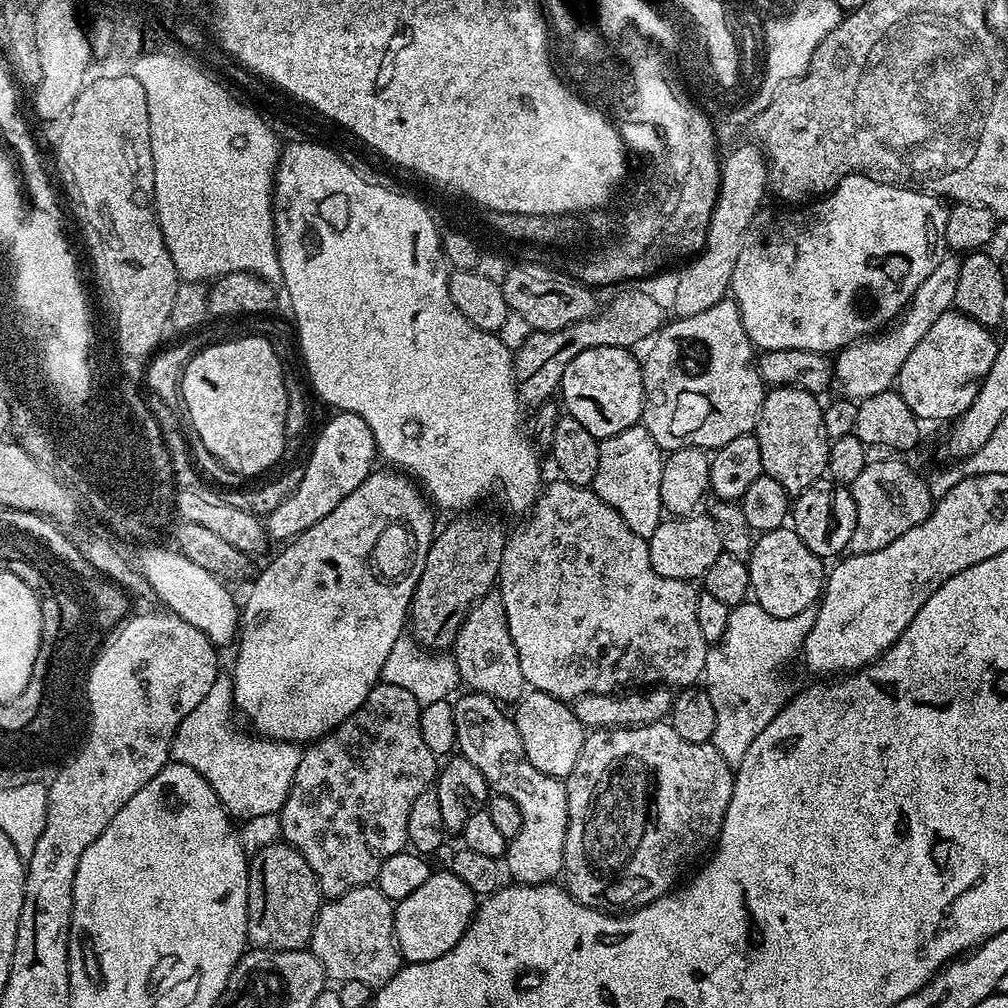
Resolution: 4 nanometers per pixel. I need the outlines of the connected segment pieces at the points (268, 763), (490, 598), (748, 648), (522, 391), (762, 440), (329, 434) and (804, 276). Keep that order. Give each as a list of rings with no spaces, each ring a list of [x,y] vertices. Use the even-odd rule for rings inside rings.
[[[221,674],[214,686],[210,686],[210,694],[206,694],[206,698],[202,698],[186,718],[182,718],[172,736],[171,759],[198,770],[198,774],[202,774],[218,794],[229,817],[243,822],[262,814],[277,814],[294,782],[301,749],[292,742],[269,740],[259,734],[249,735],[247,731],[244,733],[236,728],[232,712],[234,716],[232,678]]]
[[[488,593],[470,607],[453,640],[452,657],[461,683],[467,689],[504,704],[515,703],[522,697],[526,688],[524,675],[499,593]]]
[[[743,602],[733,607],[728,613],[726,634],[722,634],[719,644],[711,645],[708,649],[706,666],[702,677],[703,687],[710,694],[710,702],[714,702],[714,734],[710,743],[733,766],[740,764],[746,758],[746,750],[750,750],[750,742],[770,726],[770,722],[778,715],[789,699],[790,692],[784,689],[780,681],[780,671],[801,655],[806,634],[816,621],[815,611],[809,610],[802,614],[794,614],[794,618],[774,618],[762,610],[755,602]]]
[[[624,292],[616,296],[608,305],[586,320],[579,320],[562,330],[549,332],[529,331],[528,337],[515,349],[512,358],[512,369],[516,379],[516,395],[525,405],[535,406],[551,400],[557,395],[564,367],[582,350],[598,346],[614,346],[631,349],[639,340],[647,341],[655,337],[665,323],[664,308],[648,292]],[[648,336],[648,337],[647,337]]]
[[[772,386],[765,391],[755,437],[762,450],[762,473],[774,478],[790,494],[804,492],[828,471],[830,439],[823,425],[824,408],[813,393],[794,386]]]
[[[337,411],[324,424],[320,437],[312,444],[312,453],[308,456],[308,462],[303,465],[304,473],[293,493],[272,512],[266,516],[266,532],[279,542],[291,542],[297,536],[301,536],[314,522],[322,522],[346,494],[354,494],[362,482],[366,482],[368,475],[374,471],[378,453],[374,434],[370,426],[366,426],[363,418],[358,414]]]
[[[853,174],[842,178],[842,182],[838,182],[836,188],[819,197],[811,206],[792,206],[787,209],[789,212],[779,212],[776,208],[768,208],[769,206],[761,207],[752,220],[751,226],[746,230],[744,241],[740,243],[738,262],[734,262],[730,289],[731,299],[735,300],[740,311],[742,326],[748,337],[752,339],[753,345],[765,352],[793,348],[794,350],[835,354],[848,344],[854,343],[855,340],[887,329],[907,308],[918,286],[926,282],[926,278],[930,278],[934,266],[938,266],[938,262],[946,254],[944,239],[946,238],[948,208],[940,204],[943,203],[930,192],[918,192],[915,188],[899,188],[893,184],[883,184],[872,180],[869,176]]]

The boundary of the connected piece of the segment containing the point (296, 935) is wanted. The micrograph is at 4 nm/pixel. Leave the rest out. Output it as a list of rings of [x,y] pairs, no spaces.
[[[277,842],[251,853],[248,862],[248,942],[253,949],[289,952],[309,947],[322,897],[310,862],[291,844]]]

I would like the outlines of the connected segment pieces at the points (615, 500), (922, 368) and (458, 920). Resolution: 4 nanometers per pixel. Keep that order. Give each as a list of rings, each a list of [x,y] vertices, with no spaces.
[[[643,423],[600,441],[598,474],[594,474],[594,482],[590,487],[598,494],[598,498],[602,498],[602,502],[610,505],[624,519],[634,534],[647,541],[665,515],[660,497],[663,465],[662,449],[654,442],[654,438],[650,438],[650,430],[646,430]]]
[[[950,310],[926,330],[926,335],[922,337],[922,342],[910,350],[910,358],[902,362],[902,370],[896,375],[895,387],[900,393],[900,397],[910,406],[910,410],[916,415],[917,420],[927,422],[927,420],[948,420],[955,421],[957,416],[961,416],[978,398],[978,390],[990,374],[990,366],[994,366],[996,349],[998,347],[997,337],[992,337],[987,327],[979,324],[974,318],[964,315],[959,310]]]
[[[451,870],[433,871],[426,882],[414,890],[414,894],[406,894],[406,898],[395,901],[394,934],[401,957],[409,964],[442,958],[442,954],[446,954],[446,950],[454,950],[462,934],[466,934],[477,907],[478,898],[470,886],[462,882],[462,878],[458,878]]]

